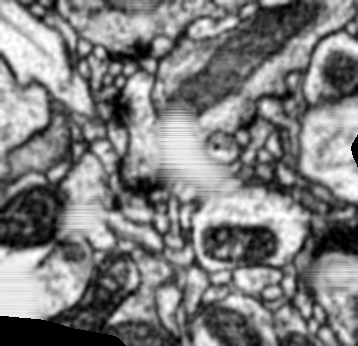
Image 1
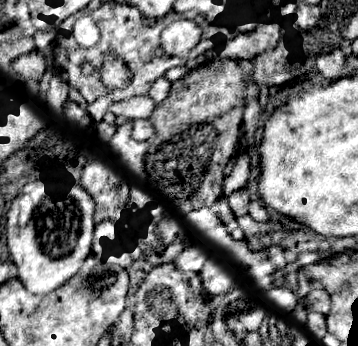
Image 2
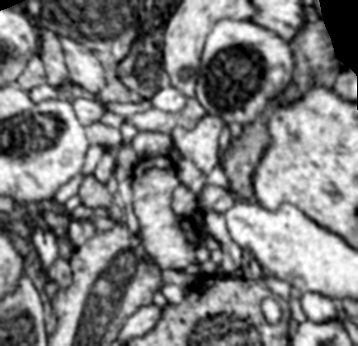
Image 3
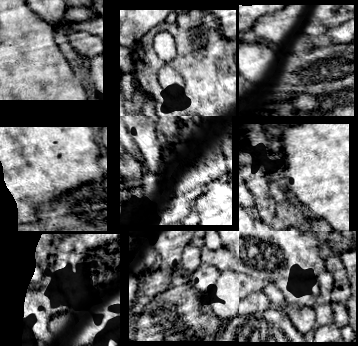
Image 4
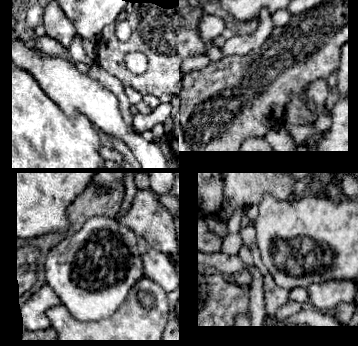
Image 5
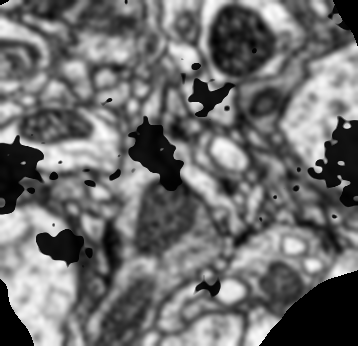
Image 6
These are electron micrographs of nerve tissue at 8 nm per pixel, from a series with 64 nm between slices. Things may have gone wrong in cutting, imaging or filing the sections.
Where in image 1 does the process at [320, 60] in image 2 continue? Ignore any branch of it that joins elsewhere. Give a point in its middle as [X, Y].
[339, 63]

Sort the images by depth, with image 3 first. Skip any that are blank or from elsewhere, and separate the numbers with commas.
3, 1, 5, 6, 4, 2

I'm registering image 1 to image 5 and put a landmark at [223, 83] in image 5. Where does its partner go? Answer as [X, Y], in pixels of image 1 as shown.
[196, 69]

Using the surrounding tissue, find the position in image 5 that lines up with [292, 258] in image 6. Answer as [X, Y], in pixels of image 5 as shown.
[142, 51]

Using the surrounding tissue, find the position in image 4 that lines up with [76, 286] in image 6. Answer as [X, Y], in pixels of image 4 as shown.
[331, 128]

